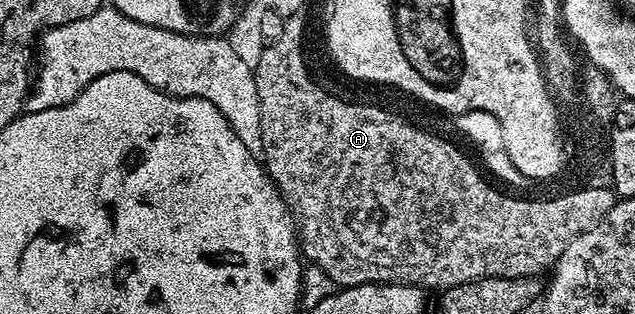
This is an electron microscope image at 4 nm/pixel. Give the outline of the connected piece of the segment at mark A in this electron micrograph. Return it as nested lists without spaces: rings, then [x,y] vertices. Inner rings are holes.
[[[303,17],[284,19],[282,36],[278,40],[267,43],[260,54],[260,59],[254,62],[256,87],[258,88],[258,104],[260,105],[260,123],[262,124],[262,161],[268,177],[280,190],[284,203],[292,211],[292,217],[298,227],[298,241],[303,257],[311,265],[322,268],[326,276],[337,287],[361,286],[371,282],[397,282],[403,286],[422,286],[425,291],[439,292],[473,282],[479,278],[535,278],[551,271],[556,262],[566,252],[570,240],[574,240],[582,232],[594,228],[594,224],[601,222],[614,208],[617,196],[616,191],[607,185],[600,184],[596,188],[574,190],[565,194],[552,196],[549,202],[539,202],[536,196],[520,196],[524,198],[511,198],[508,194],[499,194],[482,175],[476,171],[476,166],[455,146],[428,130],[419,130],[408,122],[403,122],[396,114],[388,110],[379,110],[376,106],[359,106],[356,102],[339,102],[332,94],[327,94],[320,86],[315,86],[308,79],[304,71],[304,54],[300,45],[304,42]]]

